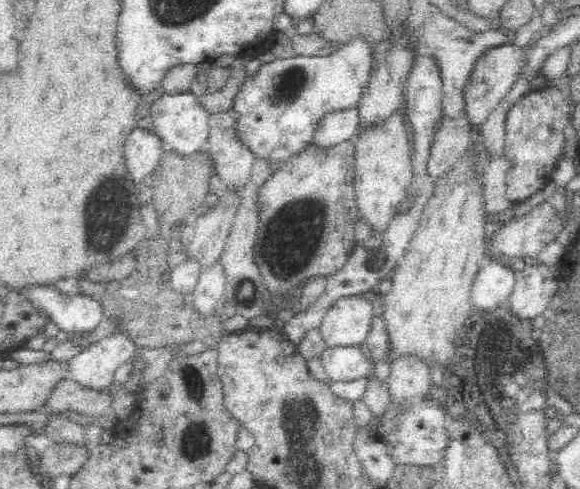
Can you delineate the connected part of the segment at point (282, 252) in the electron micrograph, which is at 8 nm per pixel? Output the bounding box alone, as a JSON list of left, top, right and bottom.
[255,137,364,294]

